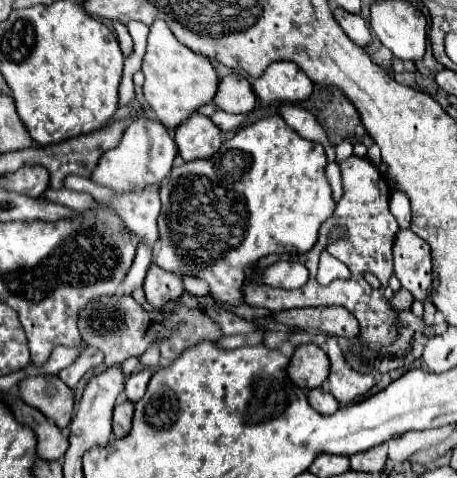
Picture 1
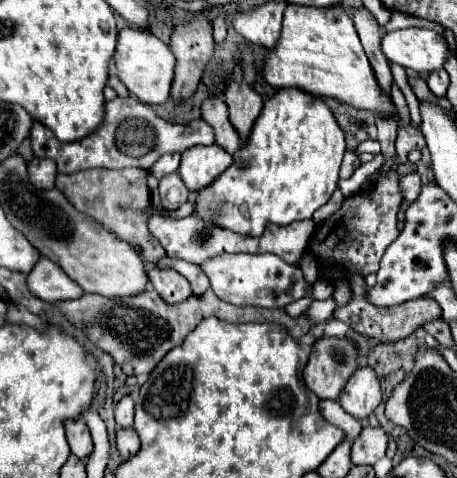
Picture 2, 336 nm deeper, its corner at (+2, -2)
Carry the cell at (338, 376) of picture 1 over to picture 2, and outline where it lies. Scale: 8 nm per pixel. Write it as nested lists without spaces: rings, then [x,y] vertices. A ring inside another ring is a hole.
[[[370,366],[358,368],[346,382],[338,400],[342,408],[354,418],[362,420],[370,416],[382,402],[382,388],[376,372]]]

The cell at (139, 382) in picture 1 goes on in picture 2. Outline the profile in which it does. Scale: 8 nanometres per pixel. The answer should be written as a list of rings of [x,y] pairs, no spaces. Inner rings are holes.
[[[130,394],[120,398],[120,402],[114,408],[114,414],[116,414],[116,422],[122,428],[130,428],[132,426],[132,422],[134,422],[134,400],[132,400]]]

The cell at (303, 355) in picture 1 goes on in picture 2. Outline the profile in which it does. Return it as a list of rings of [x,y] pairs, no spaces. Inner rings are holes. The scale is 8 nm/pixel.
[[[320,338],[304,368],[306,386],[320,398],[338,400],[348,376],[358,368],[356,346],[348,338]]]

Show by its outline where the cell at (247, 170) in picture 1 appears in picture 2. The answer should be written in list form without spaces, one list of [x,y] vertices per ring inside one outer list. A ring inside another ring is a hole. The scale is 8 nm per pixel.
[[[284,88],[264,102],[246,142],[236,152],[234,162],[212,184],[194,192],[194,216],[214,222],[242,236],[262,236],[266,224],[290,224],[296,220],[312,218],[312,214],[328,202],[338,184],[338,172],[346,150],[344,132],[336,124],[330,108],[304,90]]]

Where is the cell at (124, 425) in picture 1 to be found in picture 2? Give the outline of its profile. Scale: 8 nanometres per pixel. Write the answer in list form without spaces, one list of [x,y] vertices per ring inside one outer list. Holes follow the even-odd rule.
[[[118,428],[116,430],[116,446],[118,446],[118,452],[122,454],[122,458],[130,458],[138,452],[140,448],[140,440],[138,440],[138,434],[134,428]]]

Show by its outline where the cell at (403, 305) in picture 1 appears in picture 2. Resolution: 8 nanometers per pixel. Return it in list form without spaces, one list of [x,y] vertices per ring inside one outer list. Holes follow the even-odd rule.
[[[360,276],[350,278],[350,286],[354,290],[354,296],[352,296],[350,304],[334,310],[334,318],[346,322],[356,332],[360,332],[360,334],[364,334],[368,338],[376,338],[380,344],[398,342],[398,340],[410,336],[418,326],[424,326],[428,320],[440,316],[440,306],[430,298],[416,298],[416,300],[408,300],[408,302],[398,304],[398,306],[374,306],[374,304],[370,304],[370,300],[366,296],[364,284],[366,282]]]

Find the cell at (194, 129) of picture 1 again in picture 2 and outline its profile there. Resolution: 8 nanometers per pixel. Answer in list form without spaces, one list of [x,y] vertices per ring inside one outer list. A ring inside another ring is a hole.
[[[216,144],[192,146],[182,154],[178,172],[188,190],[196,192],[196,188],[204,188],[204,184],[210,184],[220,172],[224,172],[228,164],[232,164],[232,156],[224,148],[218,148]]]

